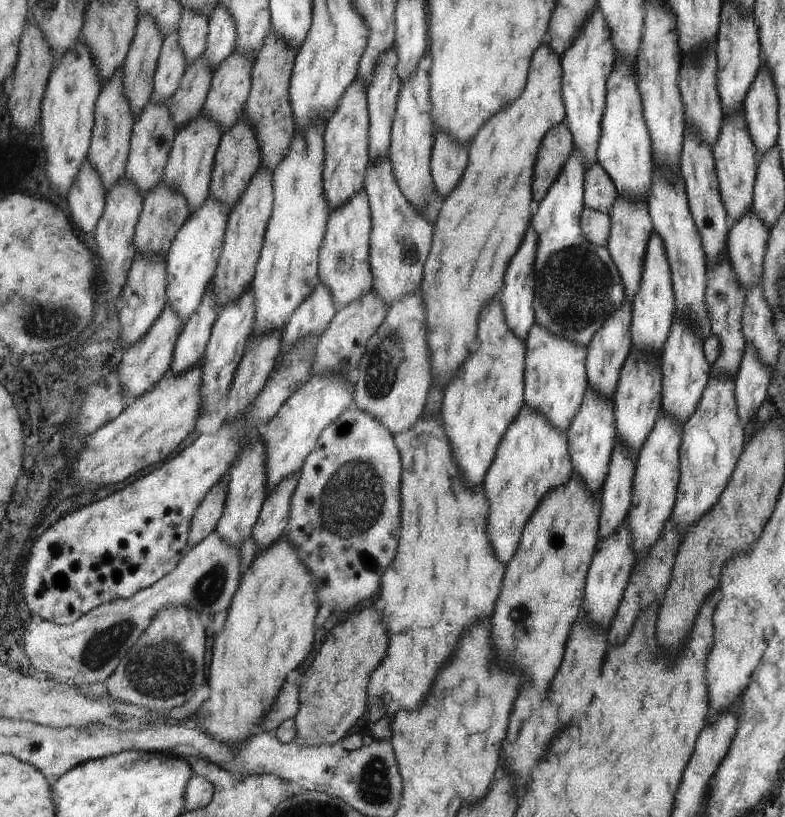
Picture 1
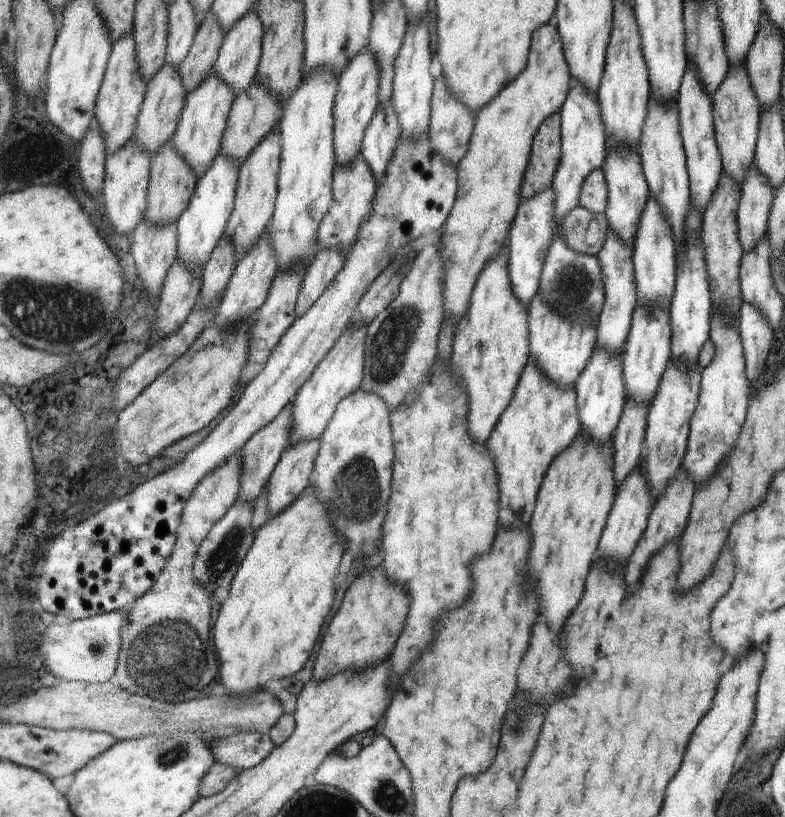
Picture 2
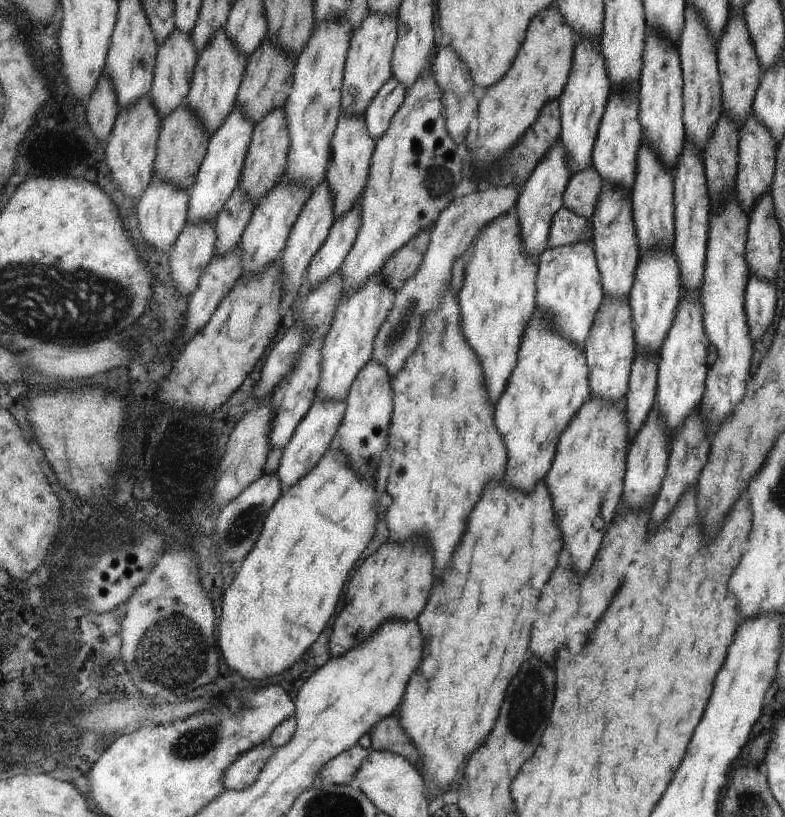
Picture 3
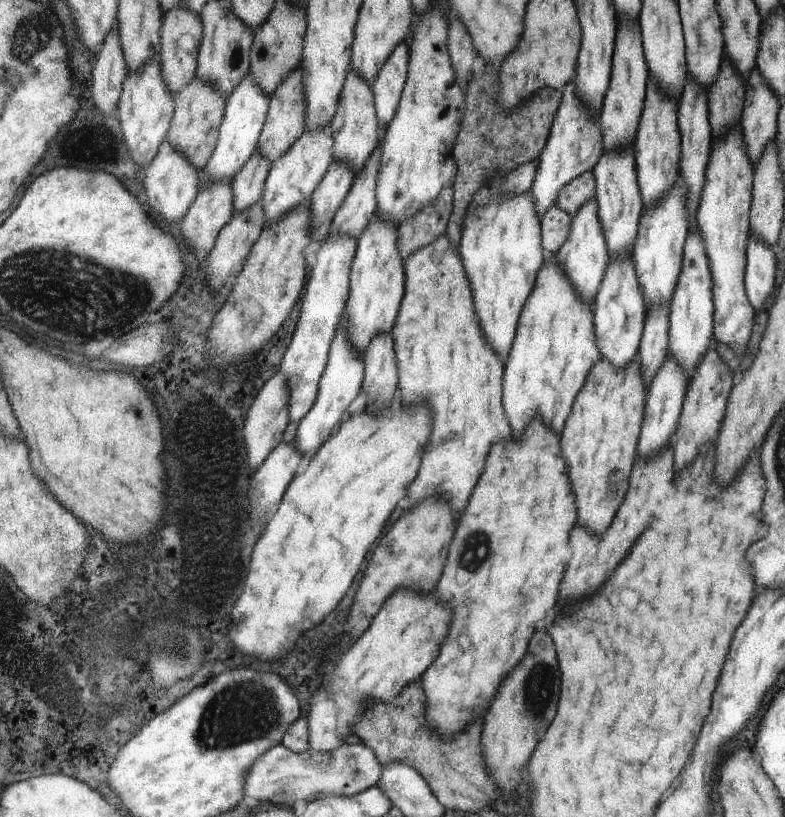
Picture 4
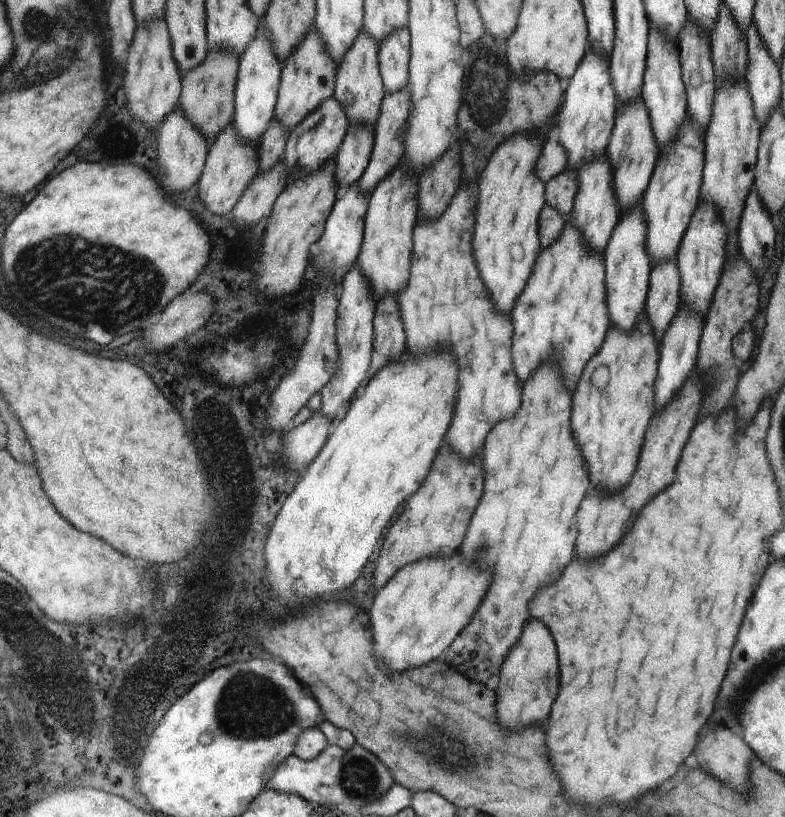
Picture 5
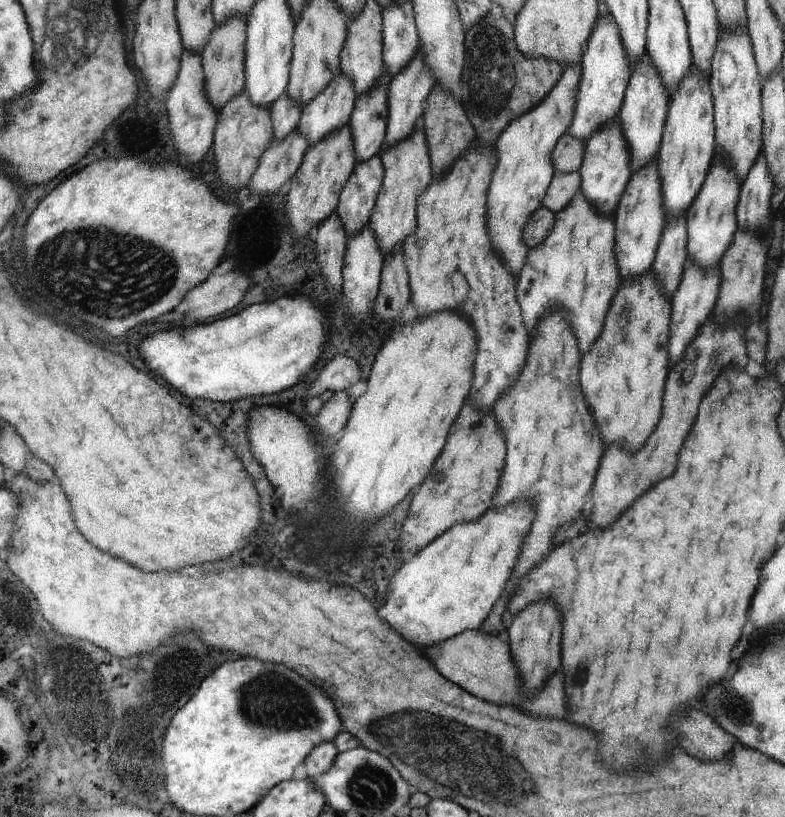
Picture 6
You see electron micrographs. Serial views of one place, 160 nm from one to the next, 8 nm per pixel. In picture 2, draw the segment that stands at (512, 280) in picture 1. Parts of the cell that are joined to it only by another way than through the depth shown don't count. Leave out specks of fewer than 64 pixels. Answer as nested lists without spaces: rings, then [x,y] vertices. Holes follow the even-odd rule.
[[[553,186],[546,187],[532,199],[524,199],[522,212],[518,212],[518,220],[514,220],[514,232],[510,232],[510,276],[514,276],[513,291],[517,297],[527,304],[527,308],[539,292],[542,269],[556,239],[557,192]]]

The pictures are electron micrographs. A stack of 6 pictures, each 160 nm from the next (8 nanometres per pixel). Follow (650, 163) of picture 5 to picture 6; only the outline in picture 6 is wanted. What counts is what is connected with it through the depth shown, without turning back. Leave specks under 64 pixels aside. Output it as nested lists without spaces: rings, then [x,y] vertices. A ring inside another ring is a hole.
[[[649,54],[642,55],[640,62],[632,67],[632,78],[628,81],[618,115],[625,139],[632,150],[634,173],[658,154],[671,101],[670,92],[661,81]]]

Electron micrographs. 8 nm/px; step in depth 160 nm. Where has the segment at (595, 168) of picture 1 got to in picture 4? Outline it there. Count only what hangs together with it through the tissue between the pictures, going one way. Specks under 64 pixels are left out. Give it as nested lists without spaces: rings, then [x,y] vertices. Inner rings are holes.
[[[586,171],[561,188],[554,205],[573,216],[590,198],[594,198],[594,194],[596,194],[596,178],[593,171]]]

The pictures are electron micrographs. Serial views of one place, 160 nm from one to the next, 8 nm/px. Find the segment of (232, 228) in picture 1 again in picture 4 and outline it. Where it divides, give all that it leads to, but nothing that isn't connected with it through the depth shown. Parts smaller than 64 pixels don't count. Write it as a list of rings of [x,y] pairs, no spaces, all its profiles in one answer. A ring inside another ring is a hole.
[[[300,66],[287,76],[277,87],[276,92],[270,94],[272,101],[269,104],[268,118],[264,130],[261,132],[260,143],[257,144],[256,153],[260,153],[268,160],[279,159],[295,141],[301,138],[308,130],[308,112],[305,99],[305,77]]]

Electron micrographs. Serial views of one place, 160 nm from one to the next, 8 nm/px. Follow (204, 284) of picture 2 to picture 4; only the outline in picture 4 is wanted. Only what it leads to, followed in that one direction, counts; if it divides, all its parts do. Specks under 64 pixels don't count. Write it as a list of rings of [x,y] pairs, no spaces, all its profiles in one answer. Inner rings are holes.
[[[256,153],[233,176],[233,203],[236,209],[234,213],[241,213],[261,198],[270,167],[271,160],[260,153]]]

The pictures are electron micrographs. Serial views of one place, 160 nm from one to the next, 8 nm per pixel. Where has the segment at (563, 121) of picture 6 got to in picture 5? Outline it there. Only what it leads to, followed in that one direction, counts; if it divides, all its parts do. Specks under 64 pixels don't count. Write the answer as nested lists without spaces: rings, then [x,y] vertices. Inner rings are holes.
[[[530,134],[514,135],[493,152],[477,184],[479,199],[477,200],[478,222],[474,227],[474,256],[478,256],[478,268],[482,268],[482,280],[486,280],[486,288],[490,288],[490,296],[494,296],[494,302],[502,312],[508,312],[513,308],[532,274],[536,257],[542,250],[539,220],[542,210],[546,207],[546,182],[537,175],[537,160],[540,159],[544,142],[542,138]]]

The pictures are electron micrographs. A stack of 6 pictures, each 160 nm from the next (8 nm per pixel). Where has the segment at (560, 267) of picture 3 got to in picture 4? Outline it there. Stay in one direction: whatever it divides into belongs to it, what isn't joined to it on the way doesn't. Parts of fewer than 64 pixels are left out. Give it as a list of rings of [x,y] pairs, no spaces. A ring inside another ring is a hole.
[[[594,194],[594,198],[590,198],[590,200],[580,208],[576,215],[572,216],[572,228],[569,232],[569,238],[565,240],[560,250],[552,256],[552,261],[558,261],[565,275],[573,281],[574,288],[577,289],[579,295],[591,303],[598,292],[610,257],[608,241],[605,239],[605,229],[603,229],[601,225],[600,212],[595,196],[596,194]]]

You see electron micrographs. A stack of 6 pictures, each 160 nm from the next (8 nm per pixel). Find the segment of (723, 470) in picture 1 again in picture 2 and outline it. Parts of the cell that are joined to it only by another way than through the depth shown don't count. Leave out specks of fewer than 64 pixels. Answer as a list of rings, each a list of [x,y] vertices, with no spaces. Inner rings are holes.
[[[713,306],[708,342],[715,344],[715,355],[712,362],[701,370],[701,394],[689,426],[688,450],[681,463],[682,471],[691,476],[696,487],[701,487],[714,474],[718,463],[732,450],[747,418],[750,386],[737,320],[730,313],[714,311]]]

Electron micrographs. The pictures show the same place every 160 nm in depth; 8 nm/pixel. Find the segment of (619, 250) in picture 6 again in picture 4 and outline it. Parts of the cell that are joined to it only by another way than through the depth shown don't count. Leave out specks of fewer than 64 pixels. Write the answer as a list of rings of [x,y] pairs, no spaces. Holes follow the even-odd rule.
[[[632,254],[614,255],[614,264],[610,264],[610,276],[602,279],[602,292],[597,292],[593,304],[595,306],[597,344],[601,349],[602,359],[609,360],[616,368],[626,368],[641,346],[640,336],[646,316],[644,306],[644,289],[637,276],[636,264]]]

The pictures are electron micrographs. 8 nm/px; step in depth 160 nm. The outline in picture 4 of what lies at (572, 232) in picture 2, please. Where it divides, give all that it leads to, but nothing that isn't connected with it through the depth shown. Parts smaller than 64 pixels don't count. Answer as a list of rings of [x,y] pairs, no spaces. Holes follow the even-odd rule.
[[[556,205],[549,208],[541,217],[541,243],[547,255],[560,250],[569,238],[572,228],[572,216]]]

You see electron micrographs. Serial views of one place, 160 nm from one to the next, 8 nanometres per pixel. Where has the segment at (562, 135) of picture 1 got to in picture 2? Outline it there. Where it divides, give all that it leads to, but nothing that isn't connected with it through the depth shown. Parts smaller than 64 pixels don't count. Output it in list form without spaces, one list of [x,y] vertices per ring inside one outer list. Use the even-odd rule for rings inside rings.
[[[558,110],[542,121],[534,135],[521,186],[524,199],[532,199],[546,187],[552,186],[560,160],[560,110]]]

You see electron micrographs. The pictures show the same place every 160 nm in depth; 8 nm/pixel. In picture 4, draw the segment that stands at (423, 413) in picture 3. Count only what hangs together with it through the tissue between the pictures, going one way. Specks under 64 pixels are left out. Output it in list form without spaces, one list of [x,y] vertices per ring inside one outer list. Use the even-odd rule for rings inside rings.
[[[444,235],[429,246],[414,251],[405,261],[405,298],[400,314],[390,332],[397,345],[398,368],[400,369],[400,398],[404,402],[430,404],[434,420],[430,444],[422,456],[422,472],[418,480],[410,484],[410,500],[416,504],[432,494],[448,498],[456,510],[462,510],[472,494],[476,480],[480,478],[490,446],[498,438],[510,438],[510,426],[504,412],[504,370],[505,361],[489,345],[484,330],[478,324],[477,311],[472,302],[473,289],[469,283],[462,258],[453,241]]]

